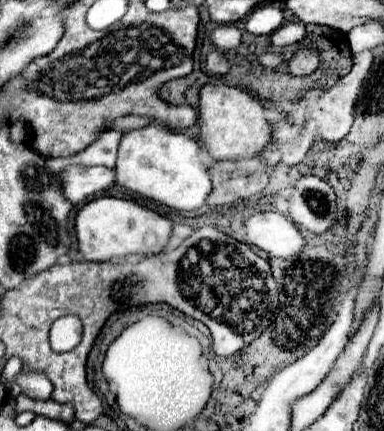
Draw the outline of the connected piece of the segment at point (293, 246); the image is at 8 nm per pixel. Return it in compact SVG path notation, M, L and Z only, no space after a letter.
M254 213L244 221L246 243L270 255L296 255L304 239L298 227L280 213Z

